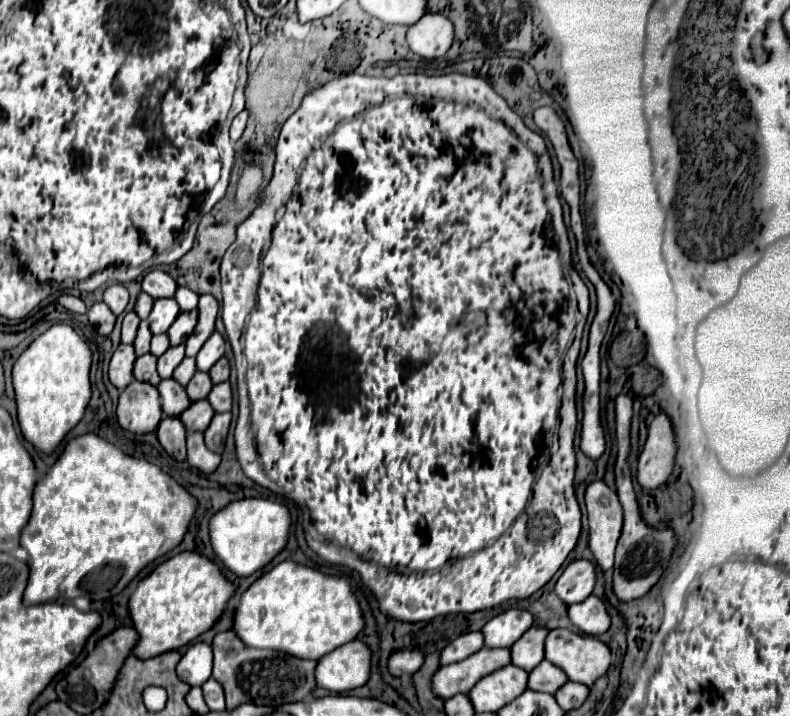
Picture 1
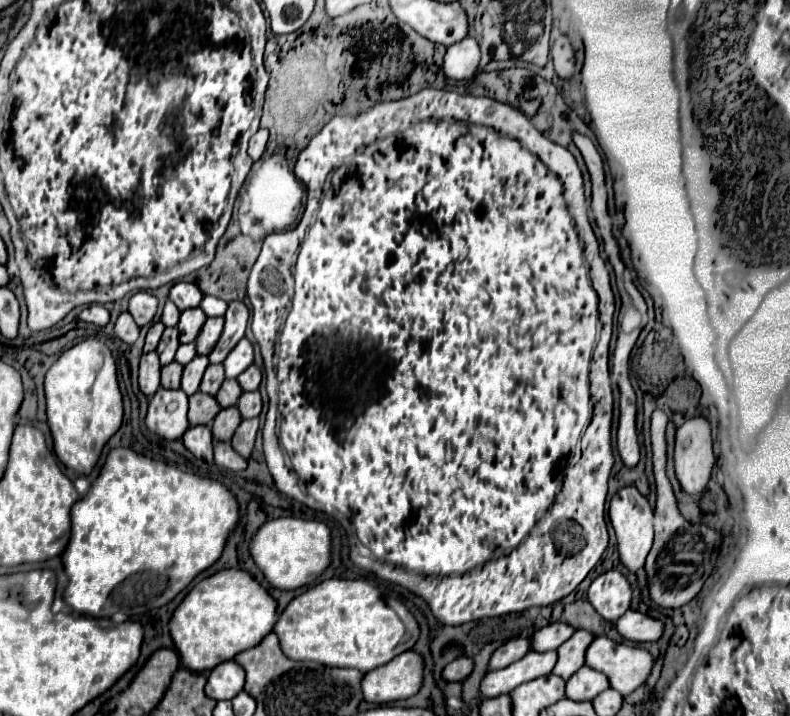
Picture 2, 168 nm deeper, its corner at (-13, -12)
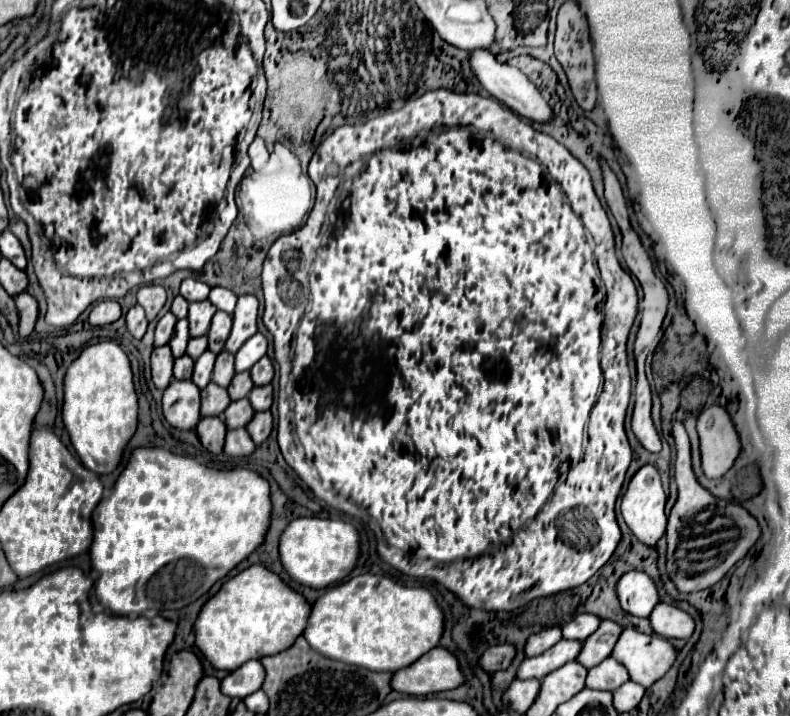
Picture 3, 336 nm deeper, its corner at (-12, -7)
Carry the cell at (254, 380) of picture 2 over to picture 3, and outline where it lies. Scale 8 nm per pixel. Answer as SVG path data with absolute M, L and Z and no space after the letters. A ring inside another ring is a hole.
M262 357L252 369L252 379L256 385L264 385L264 383L270 383L274 379L274 365L270 361L270 357Z

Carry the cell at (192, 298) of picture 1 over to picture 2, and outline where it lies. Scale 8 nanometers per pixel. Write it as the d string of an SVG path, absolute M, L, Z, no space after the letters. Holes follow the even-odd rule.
M205 296L201 300L201 306L199 306L207 316L223 316L225 310L227 310L227 304L219 298L213 298L213 296Z

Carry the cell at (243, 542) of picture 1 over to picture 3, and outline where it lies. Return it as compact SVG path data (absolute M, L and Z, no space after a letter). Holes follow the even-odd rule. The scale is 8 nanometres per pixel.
M302 517L292 521L280 537L280 559L288 575L314 589L326 589L346 575L358 565L360 557L360 535L358 529L340 519L320 519L320 517Z

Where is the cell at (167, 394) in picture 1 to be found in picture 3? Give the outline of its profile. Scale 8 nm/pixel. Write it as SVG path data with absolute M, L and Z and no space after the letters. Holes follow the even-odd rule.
M210 383L202 389L202 417L220 415L226 411L226 407L232 403L228 391L216 383Z

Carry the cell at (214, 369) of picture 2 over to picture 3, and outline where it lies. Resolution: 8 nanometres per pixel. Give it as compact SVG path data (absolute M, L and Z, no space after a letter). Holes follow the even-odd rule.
M220 353L218 359L216 359L212 381L216 385L220 385L220 387L228 387L234 375L236 375L236 371L234 371L234 355L232 353Z

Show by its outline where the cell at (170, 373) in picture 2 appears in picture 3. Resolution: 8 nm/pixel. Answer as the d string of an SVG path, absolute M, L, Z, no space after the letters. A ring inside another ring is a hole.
M184 355L178 357L174 363L174 379L190 379L192 377L192 367L194 367L194 359Z

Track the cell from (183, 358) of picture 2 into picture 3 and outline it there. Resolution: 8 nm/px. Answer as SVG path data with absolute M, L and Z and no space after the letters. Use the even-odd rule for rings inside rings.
M202 335L202 337L196 337L196 339L190 339L190 343L188 343L188 355L192 357L192 359L196 359L196 357L200 357L200 353L204 353L208 349L208 337L206 335Z

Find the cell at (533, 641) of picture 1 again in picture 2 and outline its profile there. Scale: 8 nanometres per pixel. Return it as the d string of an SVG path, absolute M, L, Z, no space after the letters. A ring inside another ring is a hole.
M577 630L573 634L573 638L569 638L569 642L563 642L557 648L557 664L553 668L553 674L561 676L561 678L569 678L573 672L577 672L583 666L583 654L585 648L591 644L595 636L585 632L585 630Z

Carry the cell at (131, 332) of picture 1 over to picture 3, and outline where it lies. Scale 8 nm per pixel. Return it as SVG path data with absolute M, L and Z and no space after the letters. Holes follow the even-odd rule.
M168 311L160 321L158 321L158 327L156 327L156 341L154 345L160 347L160 345L166 345L174 333L174 327L176 327L176 317Z

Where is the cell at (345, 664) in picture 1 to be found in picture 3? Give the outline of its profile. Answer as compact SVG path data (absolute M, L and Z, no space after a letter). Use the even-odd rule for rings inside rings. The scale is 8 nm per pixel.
M436 647L420 657L410 667L394 673L392 687L406 695L430 695L448 689L456 689L466 683L460 663L454 653L444 647Z

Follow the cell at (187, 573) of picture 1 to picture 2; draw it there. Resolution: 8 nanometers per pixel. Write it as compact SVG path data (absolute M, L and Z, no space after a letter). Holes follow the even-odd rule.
M223 568L215 572L213 576L201 580L195 584L195 588L181 600L181 604L175 608L175 612L169 618L167 630L169 636L175 644L175 650L179 652L179 664L193 670L193 672L207 672L221 664L223 660L233 660L233 654L247 650L261 642L265 634L273 630L273 622L277 620L275 612L277 604L269 596L269 592L253 580L245 570L233 570L233 568Z

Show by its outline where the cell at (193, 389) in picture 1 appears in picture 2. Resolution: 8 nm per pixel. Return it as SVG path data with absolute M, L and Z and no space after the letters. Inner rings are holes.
M225 380L225 382L221 384L221 390L215 394L217 404L219 404L221 408L235 406L235 404L237 404L237 398L241 396L241 392L243 392L243 390L239 388L237 380Z

